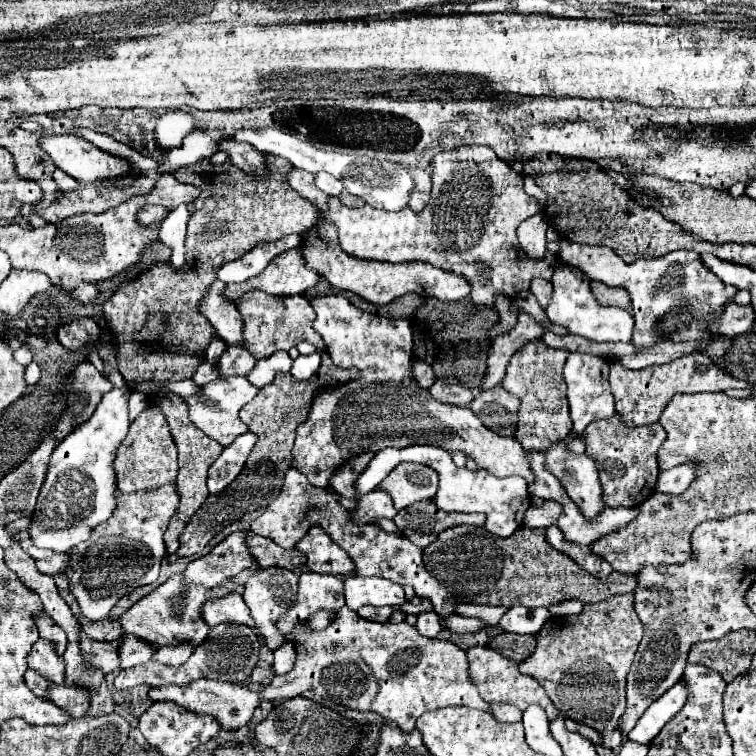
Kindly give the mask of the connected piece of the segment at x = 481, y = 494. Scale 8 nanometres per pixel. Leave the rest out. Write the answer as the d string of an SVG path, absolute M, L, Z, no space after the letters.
M409 446L409 448L385 448L381 450L367 466L367 470L357 478L357 492L363 496L377 488L381 480L401 462L421 462L437 470L439 474L439 492L435 496L435 504L445 512L483 512L487 516L485 528L501 538L511 536L521 524L523 514L531 504L527 484L521 480L521 476L509 476L509 478L497 478L485 470L469 472L467 468L457 468L451 460L451 454L447 450L435 448L435 446Z

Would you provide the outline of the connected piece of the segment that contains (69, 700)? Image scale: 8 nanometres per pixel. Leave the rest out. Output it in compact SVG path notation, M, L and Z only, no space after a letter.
M67 682L51 686L47 694L59 708L69 712L71 718L81 718L91 706L89 690L85 690L81 686L69 686Z

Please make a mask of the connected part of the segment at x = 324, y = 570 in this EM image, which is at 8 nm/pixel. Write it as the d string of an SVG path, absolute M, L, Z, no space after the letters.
M313 526L301 538L297 548L307 554L307 566L313 572L337 576L353 570L353 560L319 526Z

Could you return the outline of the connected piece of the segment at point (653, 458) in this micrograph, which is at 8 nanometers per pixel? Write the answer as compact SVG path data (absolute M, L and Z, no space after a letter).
M615 414L613 418L591 422L583 432L575 436L585 440L585 454L597 462L599 480L603 484L603 500L607 506L639 506L655 492L659 474L657 450L667 436L659 422L641 428L627 428Z

